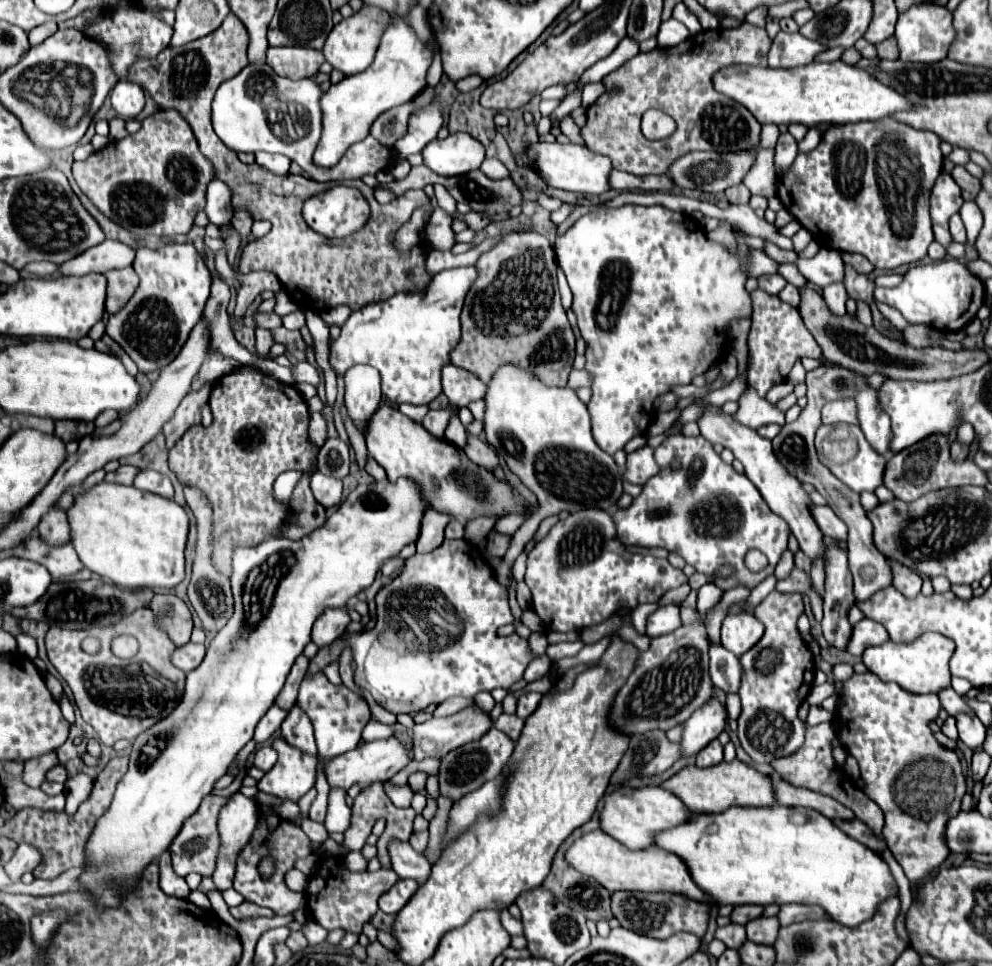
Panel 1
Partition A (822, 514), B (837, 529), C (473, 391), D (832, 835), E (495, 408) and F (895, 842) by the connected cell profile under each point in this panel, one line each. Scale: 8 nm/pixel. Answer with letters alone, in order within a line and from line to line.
A B
C
D
E
F

